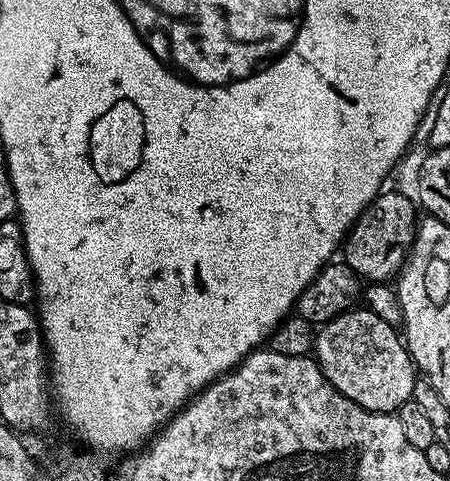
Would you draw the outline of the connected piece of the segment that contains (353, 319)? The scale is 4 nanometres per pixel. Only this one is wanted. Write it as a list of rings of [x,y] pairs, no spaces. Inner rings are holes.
[[[353,309],[335,315],[329,323],[323,324],[314,335],[314,358],[326,381],[338,389],[350,401],[362,405],[367,411],[399,412],[400,406],[412,399],[412,391],[416,387],[418,368],[412,362],[408,348],[401,332],[395,326],[374,314],[369,309]]]

